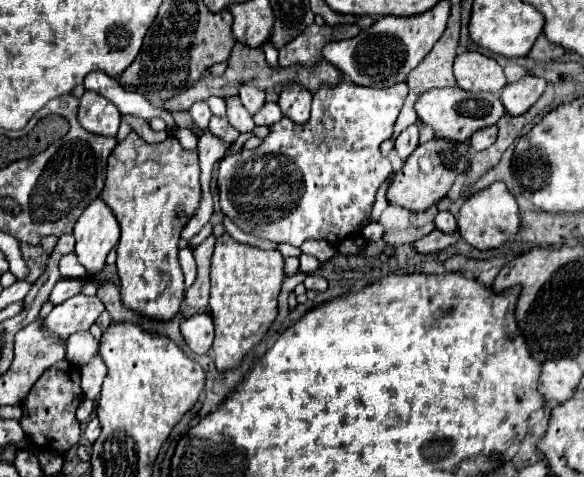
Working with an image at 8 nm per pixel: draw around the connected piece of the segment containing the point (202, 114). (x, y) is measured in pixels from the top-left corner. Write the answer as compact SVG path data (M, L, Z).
M197 102L197 104L193 104L191 106L191 110L189 110L189 114L191 114L191 118L193 118L193 124L197 126L197 128L201 128L201 130L205 130L207 126L209 126L209 120L211 120L211 110L209 110L209 106L205 104L205 102Z

